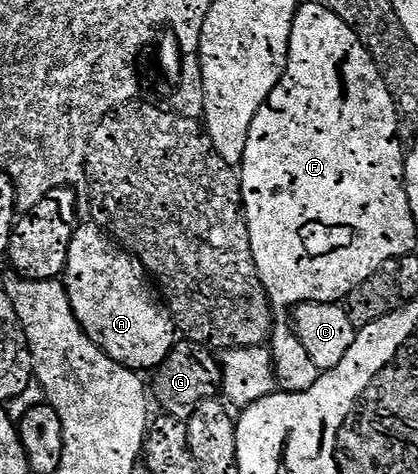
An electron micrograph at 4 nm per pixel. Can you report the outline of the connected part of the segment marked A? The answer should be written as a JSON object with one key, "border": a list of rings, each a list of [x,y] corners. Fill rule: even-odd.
{"border":[[[85,223],[81,229],[73,232],[62,284],[72,308],[72,320],[84,336],[114,364],[133,371],[155,371],[172,352],[173,326],[161,306],[152,302],[153,290],[146,280],[144,269],[135,257],[124,252],[97,225]]]}

